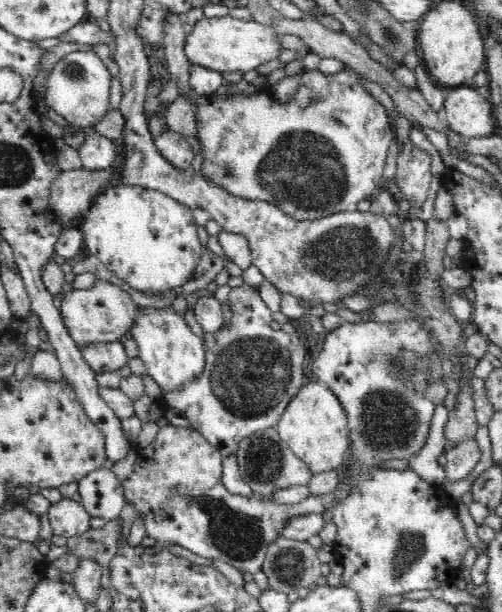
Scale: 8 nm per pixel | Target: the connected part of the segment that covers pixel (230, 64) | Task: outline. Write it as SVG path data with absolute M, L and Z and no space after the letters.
M231 16L221 18L203 17L196 22L192 33L186 36L185 52L190 62L219 72L249 72L263 64L279 60L283 50L283 34L268 24L255 19L236 19Z

